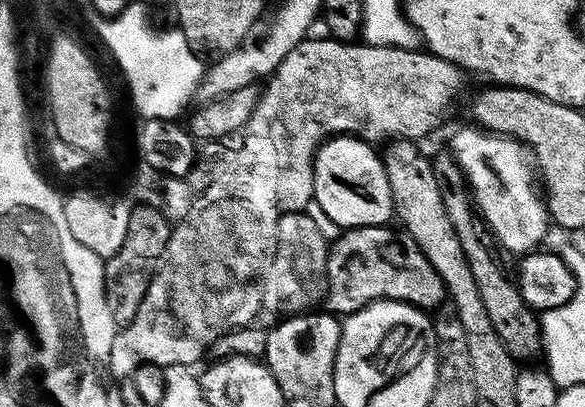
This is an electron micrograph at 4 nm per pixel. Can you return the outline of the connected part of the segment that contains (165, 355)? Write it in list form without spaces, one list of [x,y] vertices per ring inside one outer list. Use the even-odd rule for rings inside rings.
[[[312,35],[299,41],[294,47],[294,51],[290,51],[290,55],[286,55],[286,59],[282,59],[282,63],[277,67],[276,72],[267,78],[266,84],[268,86],[266,84],[263,86],[262,96],[259,103],[256,104],[254,115],[250,115],[250,119],[246,119],[246,123],[242,127],[238,127],[238,131],[234,131],[229,137],[221,137],[219,141],[211,146],[212,159],[210,159],[210,166],[213,173],[213,183],[207,188],[204,196],[195,198],[193,209],[188,216],[177,222],[171,230],[163,260],[157,271],[154,272],[145,298],[142,299],[141,306],[138,307],[137,315],[134,316],[128,326],[117,332],[116,339],[112,344],[112,354],[106,363],[107,372],[111,376],[113,373],[116,377],[131,378],[139,365],[195,366],[195,361],[209,352],[211,344],[219,336],[224,336],[235,329],[251,326],[256,321],[255,317],[259,315],[260,309],[262,310],[264,305],[264,281],[278,248],[277,229],[279,220],[282,219],[284,213],[298,213],[307,210],[309,208],[307,206],[308,201],[310,205],[313,200],[314,167],[312,165],[316,162],[316,152],[319,151],[320,146],[333,135],[351,135],[369,143],[377,143],[376,141],[384,143],[389,139],[399,137],[421,139],[420,137],[426,136],[447,115],[448,108],[451,107],[452,100],[456,97],[456,92],[463,87],[464,80],[466,80],[465,74],[456,66],[427,51],[416,53],[415,48],[399,49],[393,45],[349,43],[329,39],[327,36],[324,37]]]

